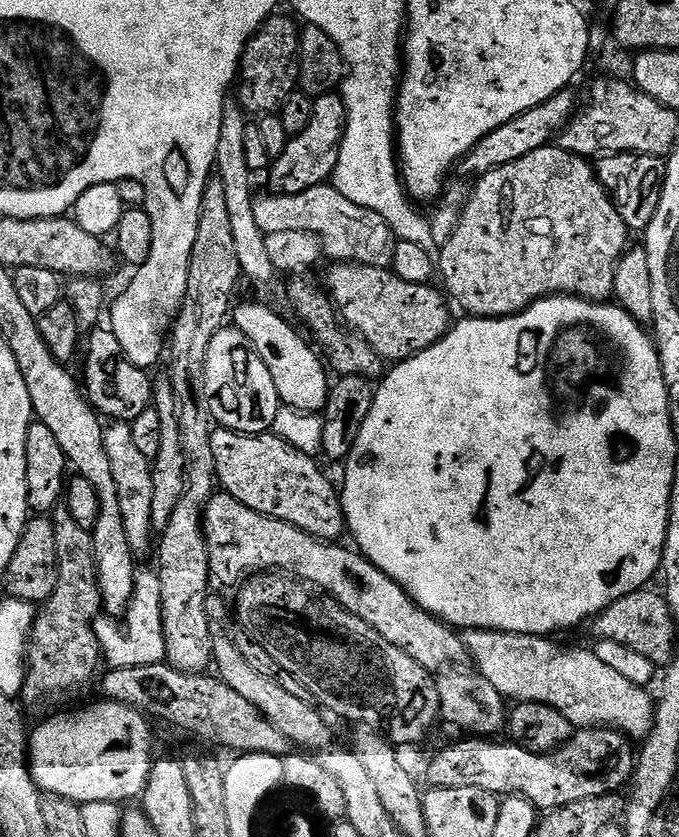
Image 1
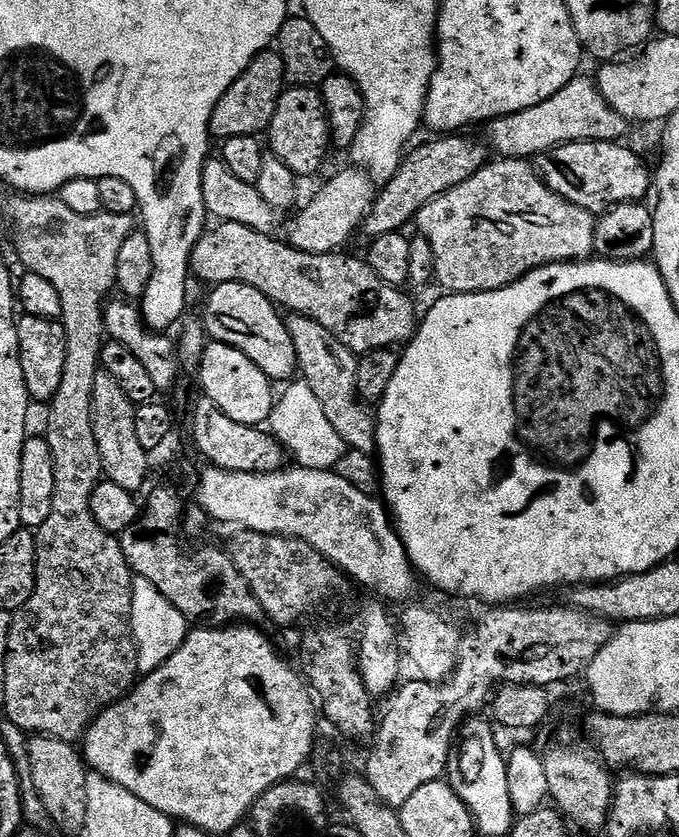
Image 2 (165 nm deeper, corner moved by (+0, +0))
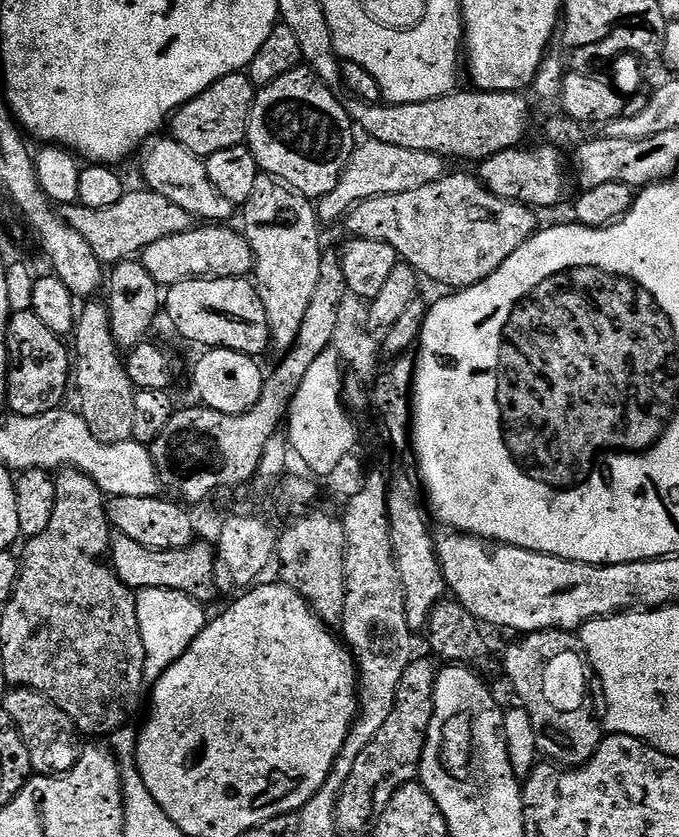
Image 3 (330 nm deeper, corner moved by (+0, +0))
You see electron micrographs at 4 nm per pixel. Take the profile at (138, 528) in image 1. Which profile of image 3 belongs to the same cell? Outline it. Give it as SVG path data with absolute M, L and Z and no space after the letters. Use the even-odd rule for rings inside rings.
M92 298L85 304L88 305L79 309L70 337L74 353L74 392L80 395L78 411L94 438L107 444L126 442L134 434L134 398L138 389L128 376L122 350L112 334L107 303Z

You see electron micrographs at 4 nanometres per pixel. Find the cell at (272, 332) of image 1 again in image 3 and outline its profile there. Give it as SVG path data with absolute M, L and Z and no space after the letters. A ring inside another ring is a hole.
M235 276L234 278L218 278L217 280L187 280L178 282L167 289L162 300L162 308L168 312L168 320L188 340L196 344L205 344L205 349L225 348L241 352L253 358L260 358L264 351L269 351L272 339L270 326L266 322L266 306L262 306L262 298L256 293L256 285L251 279Z

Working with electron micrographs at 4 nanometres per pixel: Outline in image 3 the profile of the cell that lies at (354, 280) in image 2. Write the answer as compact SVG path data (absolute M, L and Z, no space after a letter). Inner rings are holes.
M204 222L199 226L186 229L182 234L170 234L170 238L158 238L158 242L150 242L150 246L146 246L140 253L139 262L142 266L146 266L150 278L154 278L154 282L158 282L165 289L173 288L178 282L187 280L247 277L254 268L250 242L237 229L235 232L234 229L228 227L232 226L225 226L220 222Z

